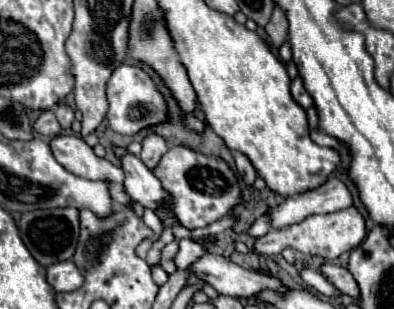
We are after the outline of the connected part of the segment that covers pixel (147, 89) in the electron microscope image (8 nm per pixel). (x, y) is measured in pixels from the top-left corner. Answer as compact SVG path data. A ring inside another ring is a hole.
M123 63L119 65L119 69L115 69L107 83L107 99L109 99L107 121L111 129L121 135L135 135L141 129L165 123L169 119L167 101L163 99L163 93L159 91L157 83L137 65Z

